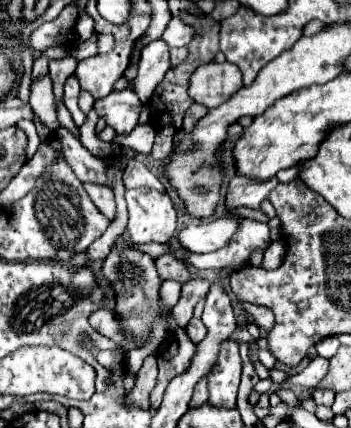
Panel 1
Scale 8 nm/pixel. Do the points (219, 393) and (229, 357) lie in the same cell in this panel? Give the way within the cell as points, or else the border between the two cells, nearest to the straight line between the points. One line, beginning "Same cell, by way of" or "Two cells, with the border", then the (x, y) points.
Same cell, by way of (228, 375)

